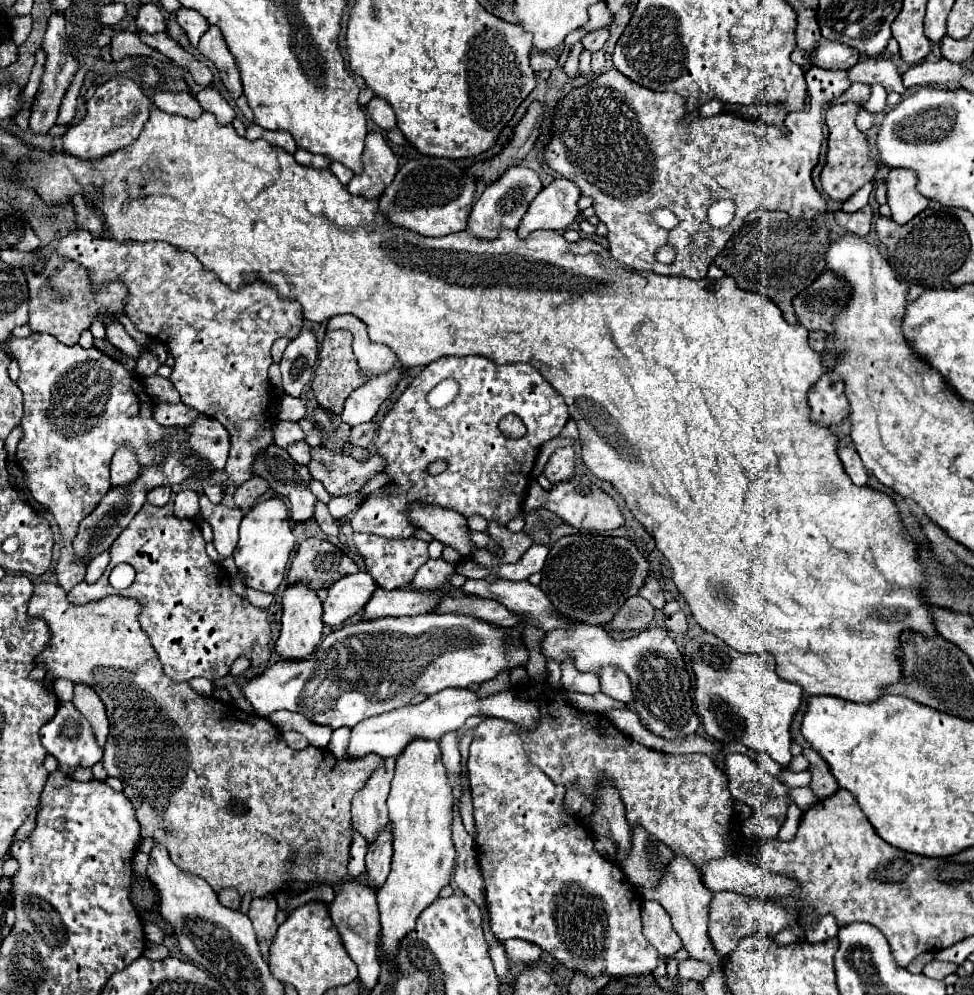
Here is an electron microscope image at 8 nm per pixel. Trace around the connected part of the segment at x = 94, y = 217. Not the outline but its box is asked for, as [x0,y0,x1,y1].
[74,195,104,237]

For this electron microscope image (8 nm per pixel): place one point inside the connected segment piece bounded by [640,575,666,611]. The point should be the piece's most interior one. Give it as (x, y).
(652, 592)

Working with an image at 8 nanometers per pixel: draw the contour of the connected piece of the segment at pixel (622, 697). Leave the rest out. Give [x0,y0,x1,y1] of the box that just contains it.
[600,667,632,703]

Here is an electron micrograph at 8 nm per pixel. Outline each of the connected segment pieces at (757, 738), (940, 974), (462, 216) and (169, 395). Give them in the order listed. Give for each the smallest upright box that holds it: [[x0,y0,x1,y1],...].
[[684,633,802,767],[922,959,952,979],[380,157,478,237],[144,375,180,403]]

